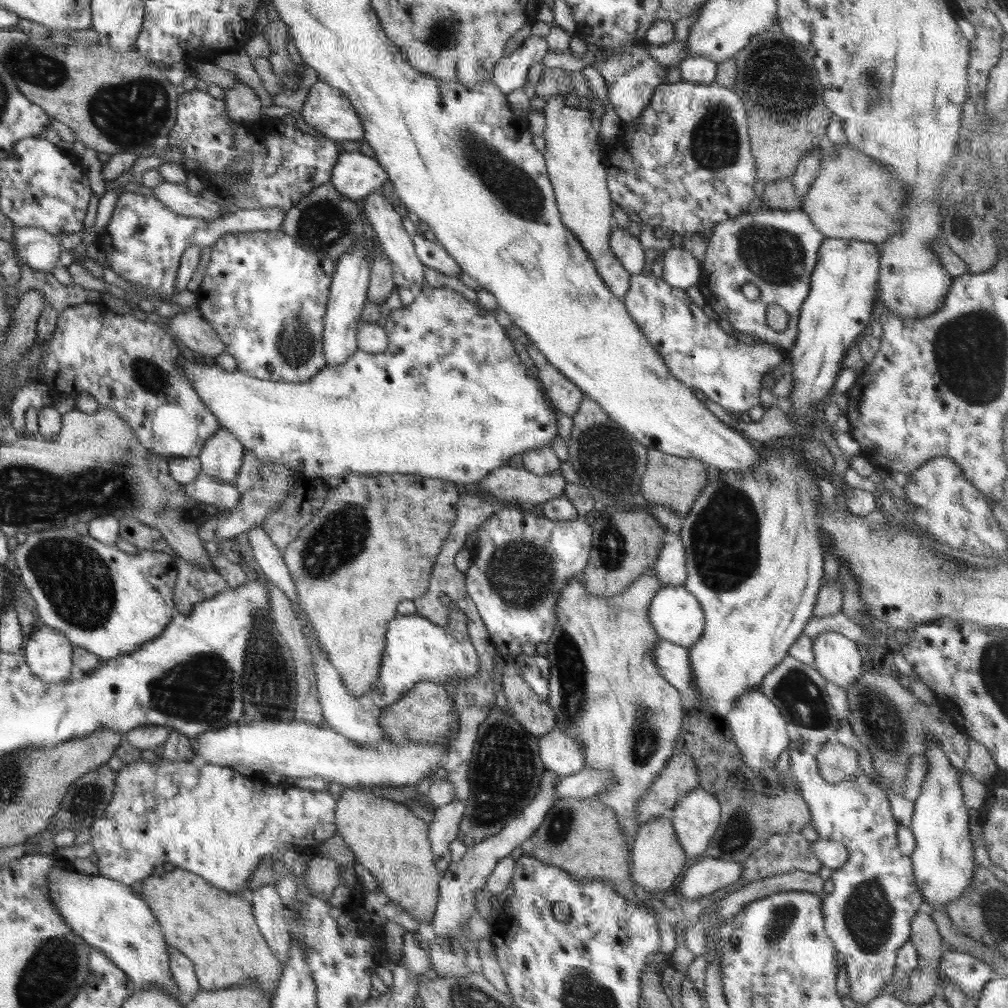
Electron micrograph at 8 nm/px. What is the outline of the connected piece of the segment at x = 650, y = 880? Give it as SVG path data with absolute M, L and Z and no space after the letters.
M669 815L660 816L652 822L646 822L638 827L638 832L633 839L631 862L631 880L641 893L655 893L665 891L672 886L676 876L682 872L687 859L678 843L674 826Z

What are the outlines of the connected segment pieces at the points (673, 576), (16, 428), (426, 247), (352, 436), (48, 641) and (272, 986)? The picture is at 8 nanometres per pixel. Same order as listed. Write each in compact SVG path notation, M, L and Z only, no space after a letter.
M681 537L669 538L660 548L654 563L656 577L666 585L683 585L686 582L686 553Z
M32 382L16 393L10 404L11 423L14 424L11 429L11 437L18 438L25 434L24 414L30 407L38 411L43 407L53 406L54 401L51 397L51 391L46 384L42 382Z
M418 234L412 237L412 241L416 256L426 267L451 277L458 278L461 274L462 270L447 254L447 250L441 246L440 242L430 242L425 236Z
M426 286L418 292L417 298L409 306L402 306L398 310L386 313L384 331L388 335L388 348L380 354L367 353L362 350L354 352L344 365L325 367L319 374L306 382L264 381L241 373L240 370L227 372L214 362L203 361L192 364L180 356L192 387L196 389L198 397L206 405L206 409L216 416L220 428L229 430L240 442L245 450L250 451L260 462L278 462L290 465L306 476L320 476L327 479L331 476L343 477L347 473L388 473L418 474L430 478L441 478L455 482L463 487L472 487L481 481L490 471L507 466L511 457L522 454L526 450L540 449L551 445L558 435L557 413L553 411L551 401L544 392L542 384L536 376L526 368L516 353L512 341L506 336L505 330L488 310L481 305L472 304L462 294L450 288L433 288Z
M48 625L40 626L26 638L22 653L36 677L56 684L71 674L72 643L63 631Z
M171 867L170 870L166 871L163 875L151 875L148 878L142 880L142 894L144 898L147 899L148 904L151 909L155 911L155 917L159 919L159 925L161 926L163 936L165 937L165 941L167 945L174 946L176 950L180 950L184 956L187 956L194 965L194 970L199 980L199 988L201 991L218 991L218 990L226 990L231 987L240 987L243 985L255 985L266 998L272 998L275 996L275 991L278 989L278 984L280 980L280 976L283 973L283 966L280 963L280 959L276 957L272 949L270 949L270 945L266 942L266 939L262 936L258 925L256 924L253 908L251 905L251 901L249 897L246 895L232 893L228 891L224 891L222 889L216 888L216 886L210 884L208 881L204 880L202 877L194 874L192 872L188 872L188 870L181 869L180 867Z

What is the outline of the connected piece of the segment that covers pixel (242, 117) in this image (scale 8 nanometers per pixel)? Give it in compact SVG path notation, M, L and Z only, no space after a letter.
M238 80L233 88L224 89L223 95L224 110L233 122L250 123L260 118L260 96L248 84Z

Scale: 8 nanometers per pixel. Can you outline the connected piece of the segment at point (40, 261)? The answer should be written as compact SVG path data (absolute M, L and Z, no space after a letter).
M13 226L14 252L29 268L52 273L59 265L61 253L60 237L40 228Z

